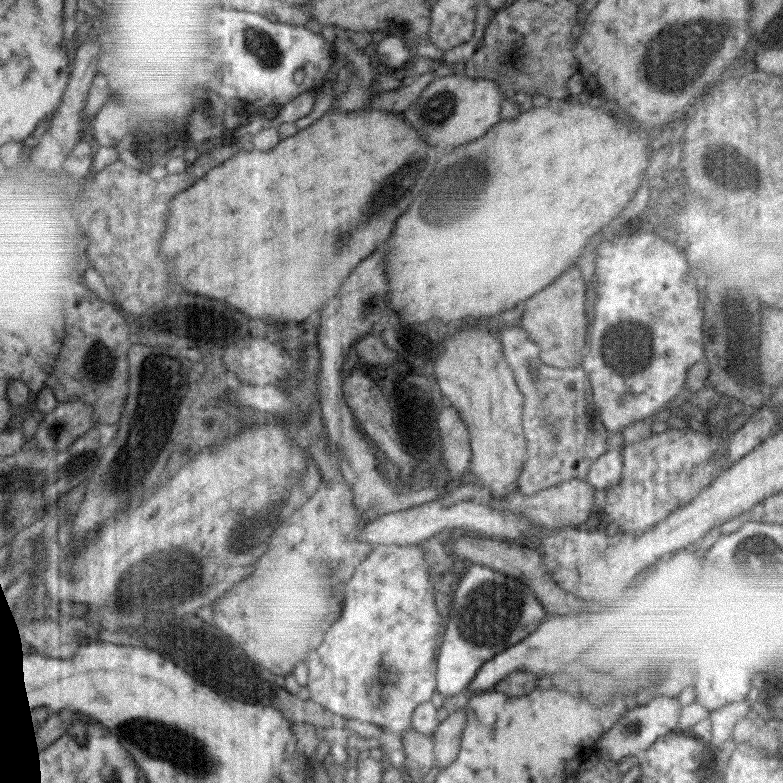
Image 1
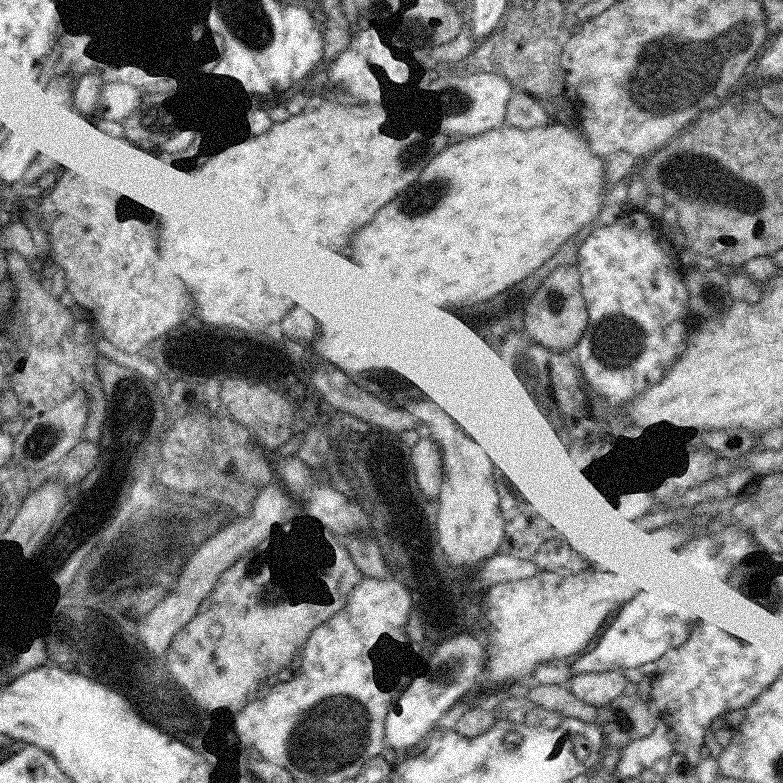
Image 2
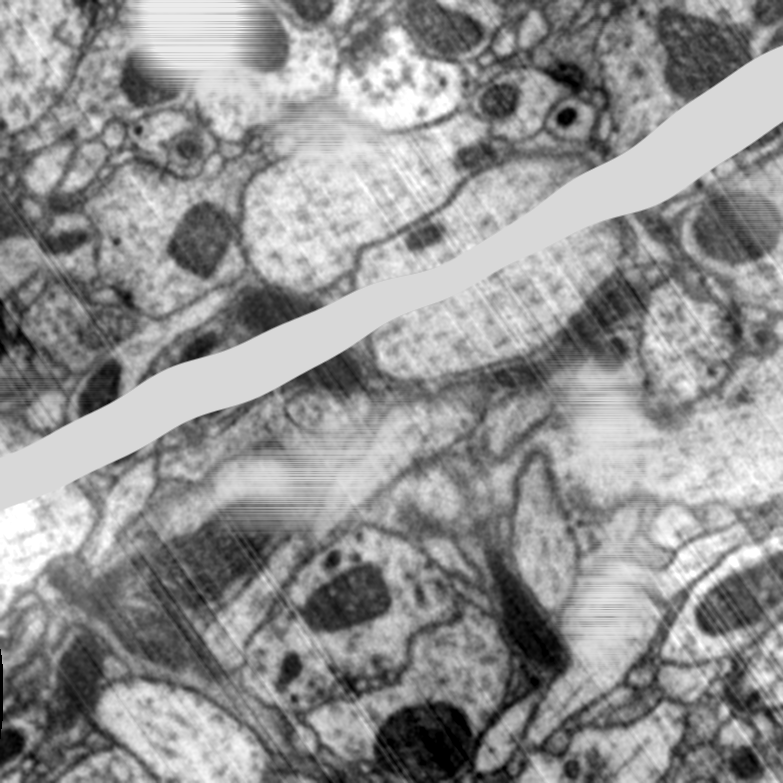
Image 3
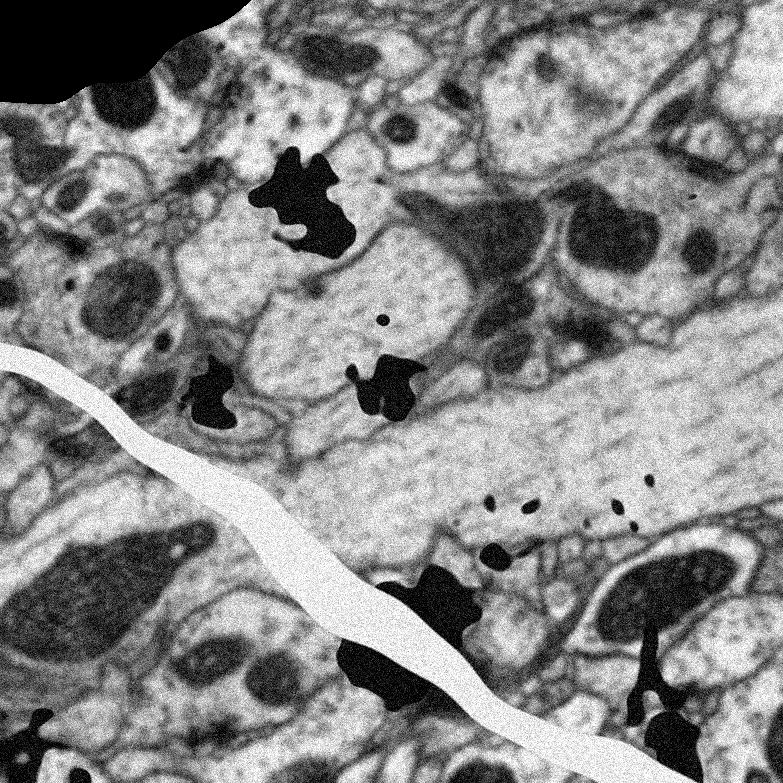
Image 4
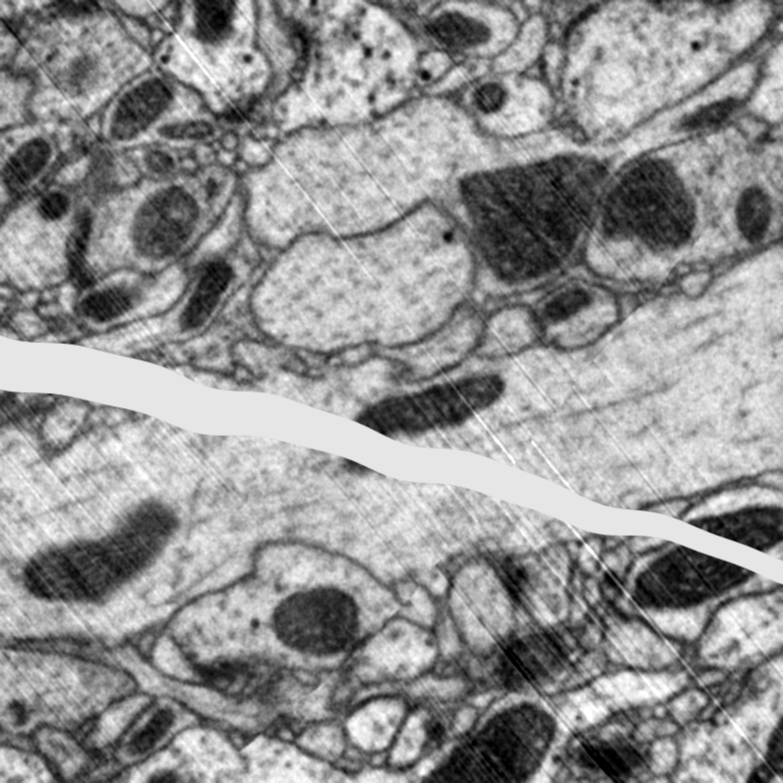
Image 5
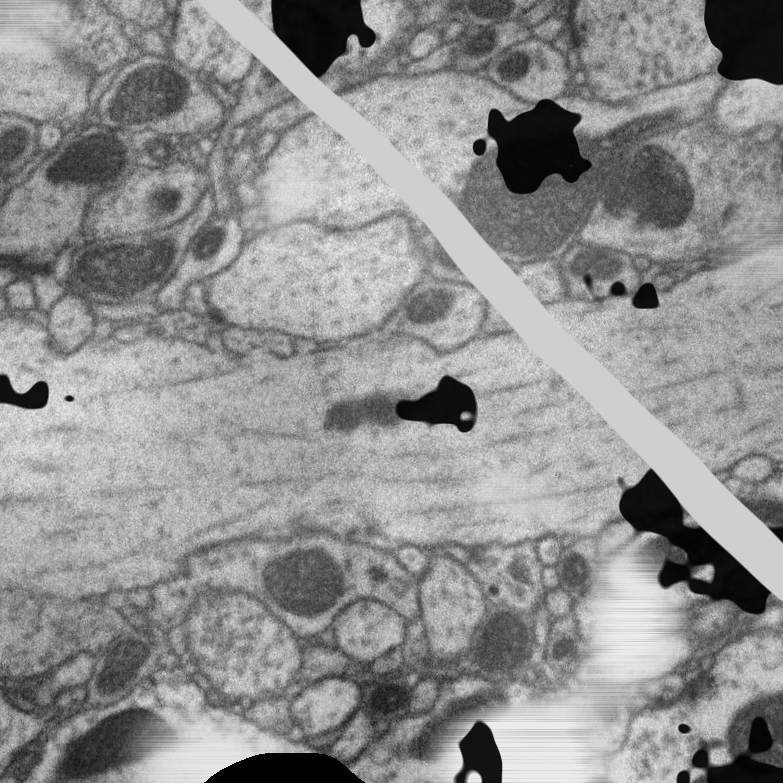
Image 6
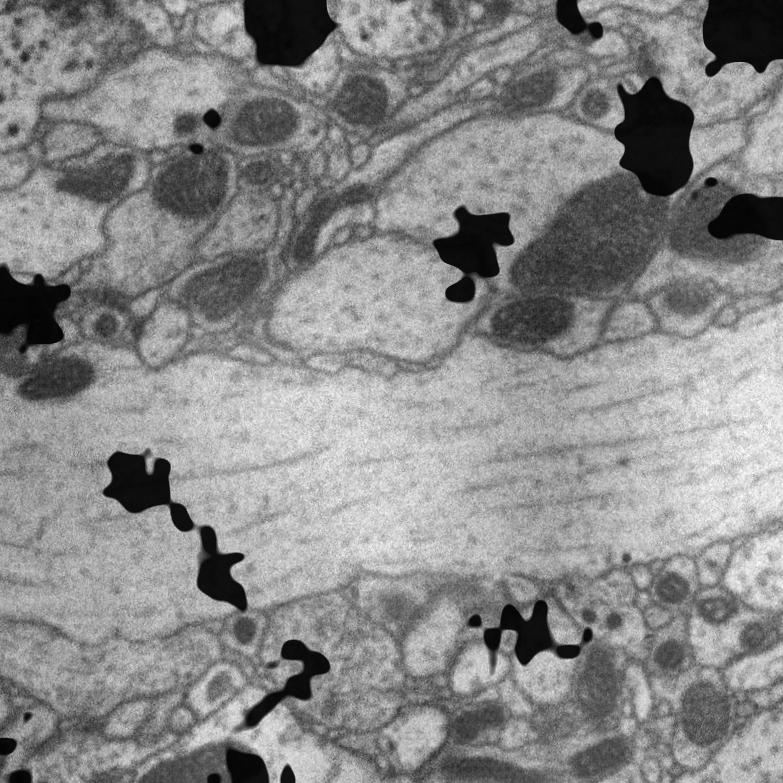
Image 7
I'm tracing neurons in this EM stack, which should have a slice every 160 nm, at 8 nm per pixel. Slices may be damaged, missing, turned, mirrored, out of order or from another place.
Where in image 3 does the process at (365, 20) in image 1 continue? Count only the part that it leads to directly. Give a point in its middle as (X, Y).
(447, 26)

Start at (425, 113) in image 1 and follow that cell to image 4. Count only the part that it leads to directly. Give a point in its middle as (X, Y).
(414, 136)

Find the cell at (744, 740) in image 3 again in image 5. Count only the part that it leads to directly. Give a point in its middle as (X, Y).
(687, 706)

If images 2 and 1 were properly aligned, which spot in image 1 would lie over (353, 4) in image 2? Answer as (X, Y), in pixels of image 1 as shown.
(348, 12)

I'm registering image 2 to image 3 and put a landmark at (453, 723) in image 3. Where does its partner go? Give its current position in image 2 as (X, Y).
(357, 709)

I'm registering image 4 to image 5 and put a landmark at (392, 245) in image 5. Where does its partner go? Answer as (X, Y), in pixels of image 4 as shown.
(357, 289)

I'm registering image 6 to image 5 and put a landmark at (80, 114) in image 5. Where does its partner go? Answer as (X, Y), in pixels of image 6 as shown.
(70, 98)

